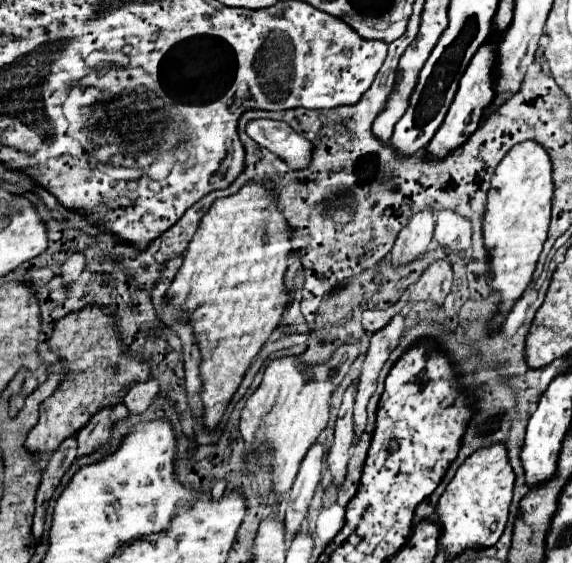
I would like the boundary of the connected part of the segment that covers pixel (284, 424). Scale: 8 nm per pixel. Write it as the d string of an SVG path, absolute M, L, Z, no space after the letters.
M354 341L354 343L342 343L328 361L306 367L302 371L298 369L298 361L294 355L272 359L266 365L260 387L246 401L246 407L242 409L242 417L240 417L240 433L244 437L246 451L250 453L248 459L254 461L252 453L258 449L258 445L262 441L268 443L268 447L274 453L274 463L272 463L274 493L278 501L282 501L286 491L292 487L300 461L304 459L304 453L326 427L330 399L358 355L360 355L360 341Z

